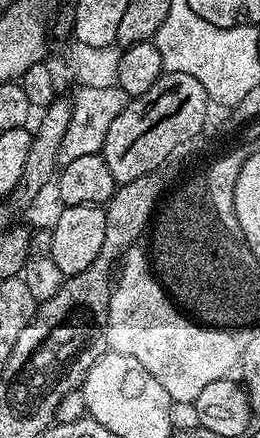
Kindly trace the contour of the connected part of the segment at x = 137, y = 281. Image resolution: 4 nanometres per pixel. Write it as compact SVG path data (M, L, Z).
M143 249L129 250L120 268L120 279L108 296L108 323L104 326L108 350L134 356L166 388L173 402L194 402L206 384L227 379L239 367L242 346L236 343L237 335L201 326L181 314L157 282Z

